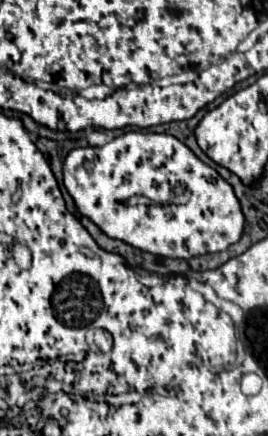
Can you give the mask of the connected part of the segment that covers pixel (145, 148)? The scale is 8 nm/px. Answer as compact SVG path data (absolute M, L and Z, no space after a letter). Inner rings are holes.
M130 131L102 148L74 148L64 160L64 186L74 198L78 212L90 218L106 236L154 256L188 260L210 252L222 252L242 236L244 216L232 186L222 180L214 168L204 164L184 142L170 134ZM133 196L136 196L136 210L128 210L126 207Z

